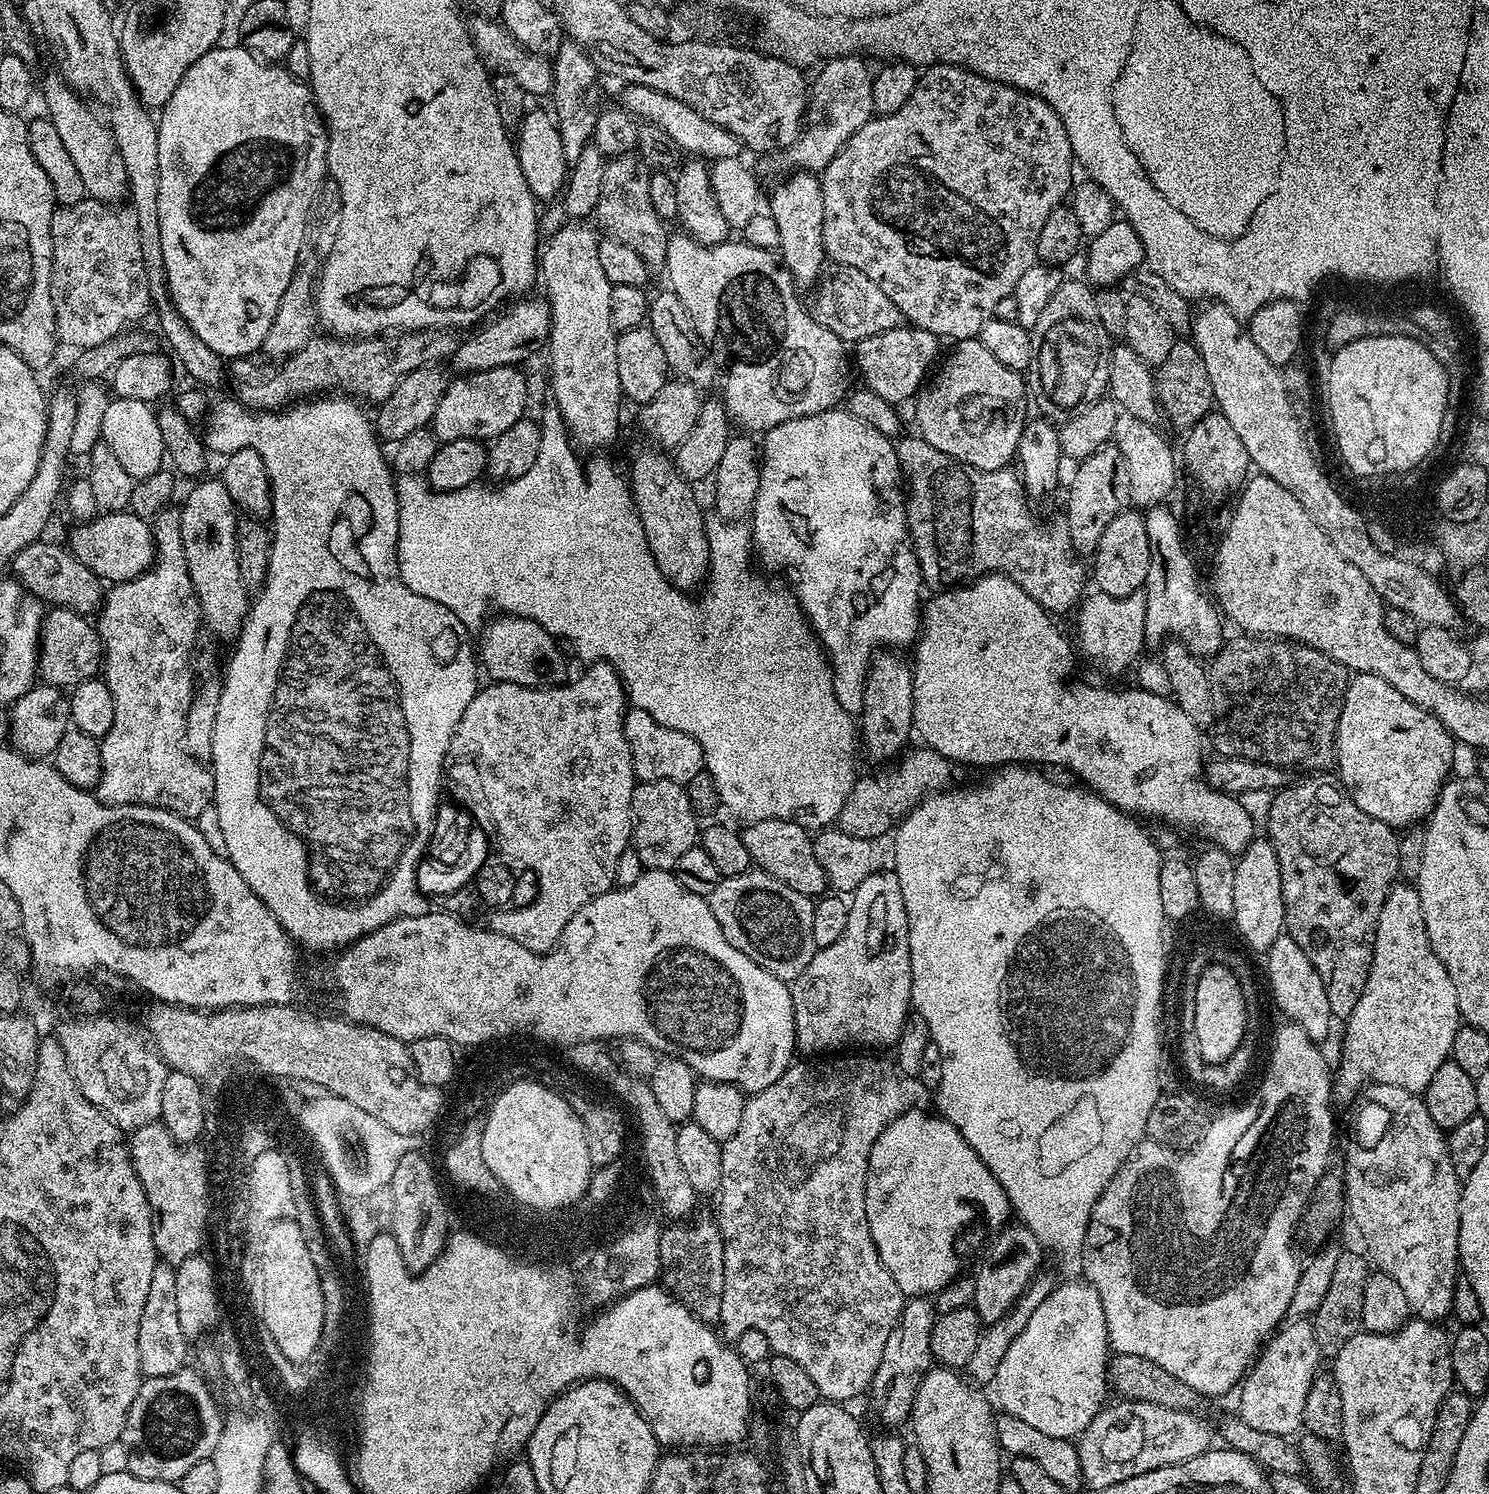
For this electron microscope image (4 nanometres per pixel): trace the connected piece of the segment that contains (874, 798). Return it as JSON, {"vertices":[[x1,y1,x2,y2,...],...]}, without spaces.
{"vertices":[[909,747,899,759,885,767,888,768,885,772,877,776,861,775,836,816,835,827,854,838,876,842,879,836,886,835,888,831,889,835,925,796,945,791,953,783,951,780,958,771,957,765,930,747,919,747]]}

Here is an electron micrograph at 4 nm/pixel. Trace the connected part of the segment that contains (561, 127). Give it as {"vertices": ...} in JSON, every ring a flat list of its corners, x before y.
{"vertices":[[571,38,563,39,552,60,554,84,552,99,554,98,554,116,557,128,562,138,563,154,569,165,578,160,585,145,589,143,593,128,596,125,598,112,590,98,590,92,599,77,593,60,584,52,584,48]]}

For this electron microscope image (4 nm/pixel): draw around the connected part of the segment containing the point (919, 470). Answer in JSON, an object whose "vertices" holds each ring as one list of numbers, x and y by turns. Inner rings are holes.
{"vertices":[[901,435,895,445,900,474,906,485,912,549,916,551,920,574,927,587,929,584,932,590,947,590,963,586,989,572,1000,572,1018,582,1018,586,1022,586,1022,590,1026,590,1026,594,1030,594,1030,598,1034,598,1034,602,1038,602,1038,606,1050,614,1071,613,1079,605,1086,592,1085,565,1083,568,1079,564,1081,561,1074,555,1063,535,1051,536,1036,521,1036,516,1028,505,1030,497,1024,491,1024,481,1011,467,978,470,934,450,934,446,927,444,919,435]]}

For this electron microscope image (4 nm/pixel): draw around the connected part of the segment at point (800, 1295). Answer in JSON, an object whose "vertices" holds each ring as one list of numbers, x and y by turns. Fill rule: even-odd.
{"vertices":[[837,1055,835,1058,820,1058,815,1062,794,1062,782,1074,782,1078,774,1082,774,1086,766,1086,766,1090,751,1093,745,1099,742,1123,738,1125,737,1132,722,1144,722,1186,718,1193,720,1205,717,1206,716,1212,714,1211,714,1219,720,1228,724,1243,722,1286,724,1314,718,1324,719,1335,725,1341,735,1342,738,1334,746,1330,751,1328,762,1330,762,1334,766,1334,766,1342,770,1342,773,1353,798,1362,798,1366,802,1366,802,1370,810,1374,820,1397,828,1402,849,1402,848,1400,862,1395,863,1392,865,1395,871,1389,872,1379,878,1370,878,1362,882,1362,886,1338,890,1338,890,1330,894,1330,906,1299,904,1292,898,1290,898,1282,890,1278,890,1270,886,1270,874,1246,874,1238,870,1238,870,1226,866,1222,866,1178,870,1150,885,1126,894,1118,901,1116,909,1107,908,1092,904,1089,905,1081,889,1061,888,1065,884,1060,875,1060,872,1057,875,1055,864,1055,868,1056]]}

